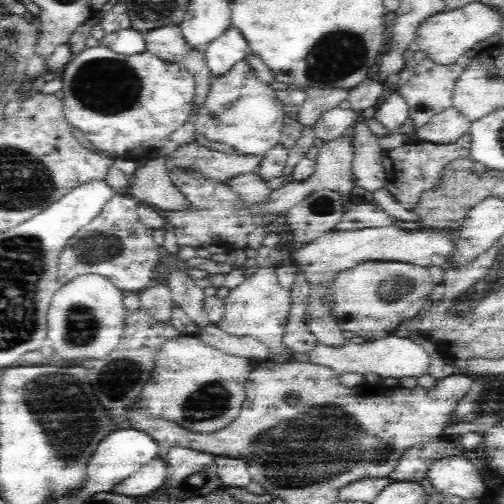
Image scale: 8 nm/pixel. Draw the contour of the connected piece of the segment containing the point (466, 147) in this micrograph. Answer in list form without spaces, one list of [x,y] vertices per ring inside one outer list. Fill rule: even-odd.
[[[466,134],[456,144],[432,144],[426,140],[418,140],[416,144],[404,144],[390,152],[384,152],[382,162],[386,170],[386,190],[396,196],[396,200],[406,210],[412,210],[424,192],[436,190],[442,184],[444,168],[448,168],[448,164],[452,164],[454,160],[470,158],[470,148],[472,138]]]

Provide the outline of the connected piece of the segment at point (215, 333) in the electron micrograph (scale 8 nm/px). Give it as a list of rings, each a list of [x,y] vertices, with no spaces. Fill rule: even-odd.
[[[214,324],[206,326],[202,332],[196,334],[196,338],[204,344],[204,346],[210,346],[210,348],[216,348],[224,354],[230,354],[230,356],[238,356],[238,358],[246,358],[250,362],[264,362],[268,358],[268,350],[262,342],[254,340],[254,338],[240,338],[240,336],[228,336],[224,334],[220,328],[216,328]]]

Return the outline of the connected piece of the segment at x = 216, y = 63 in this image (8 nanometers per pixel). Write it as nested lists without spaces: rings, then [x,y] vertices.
[[[230,24],[204,50],[206,52],[206,64],[212,70],[212,76],[216,78],[216,76],[228,72],[240,60],[246,60],[248,58],[248,50],[250,48],[248,48],[248,42],[244,40],[242,32],[238,28],[234,28],[234,24]]]

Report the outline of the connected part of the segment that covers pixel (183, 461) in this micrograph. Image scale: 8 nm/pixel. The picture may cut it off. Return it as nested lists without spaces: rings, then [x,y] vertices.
[[[172,448],[166,450],[168,460],[168,478],[158,492],[166,494],[168,500],[188,500],[212,494],[218,484],[218,472],[214,464],[214,456],[204,452],[194,452],[188,448]]]

